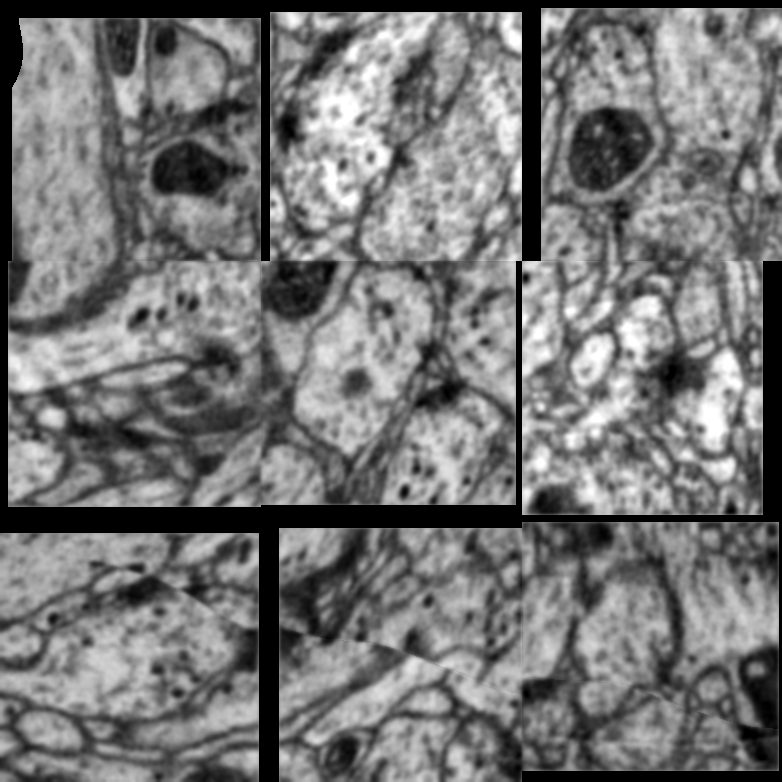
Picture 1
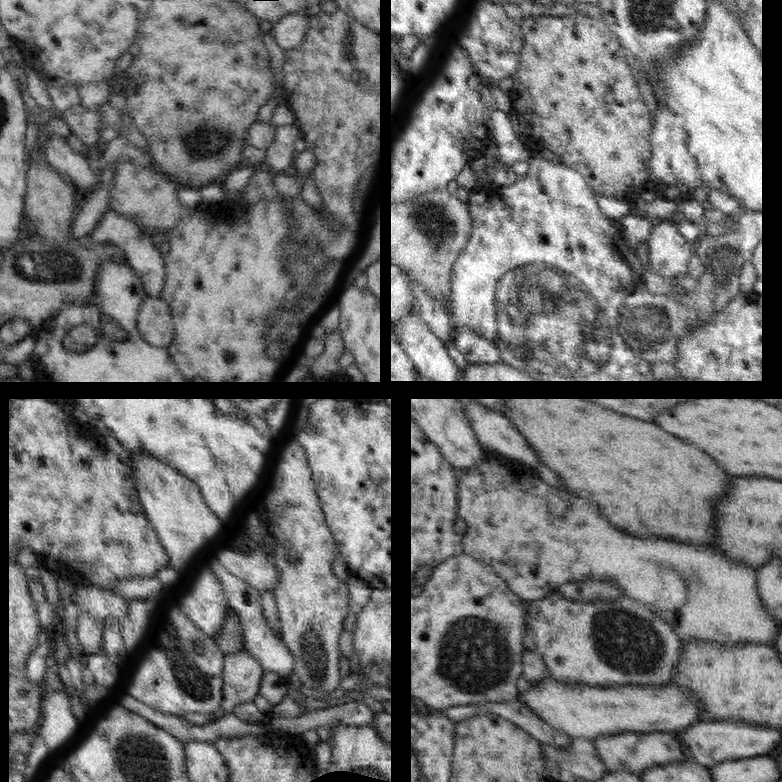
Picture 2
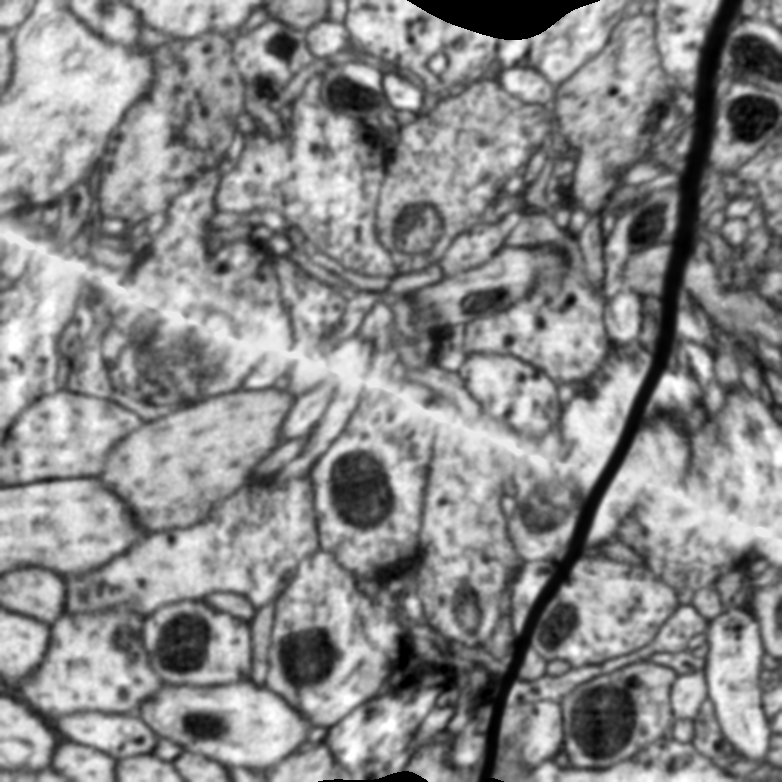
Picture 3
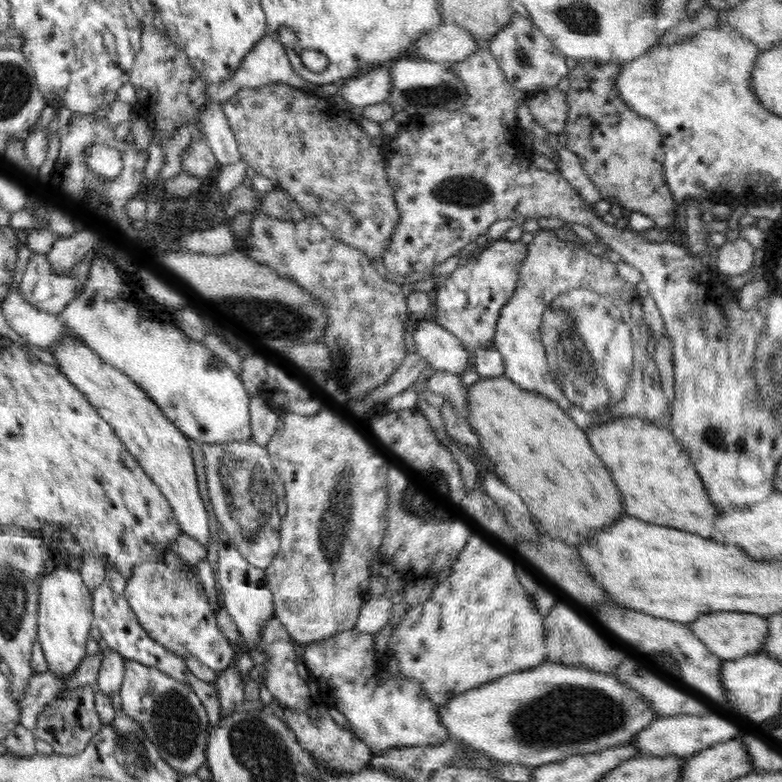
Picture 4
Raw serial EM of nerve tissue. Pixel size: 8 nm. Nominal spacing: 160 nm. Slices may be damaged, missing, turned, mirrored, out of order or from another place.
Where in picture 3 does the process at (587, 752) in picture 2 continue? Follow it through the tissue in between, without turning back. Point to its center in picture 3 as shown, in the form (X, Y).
(250, 781)

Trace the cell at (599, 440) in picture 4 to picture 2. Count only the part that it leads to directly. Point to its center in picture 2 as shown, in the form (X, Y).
(748, 436)

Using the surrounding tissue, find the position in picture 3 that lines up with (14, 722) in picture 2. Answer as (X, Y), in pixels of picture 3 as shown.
(776, 670)

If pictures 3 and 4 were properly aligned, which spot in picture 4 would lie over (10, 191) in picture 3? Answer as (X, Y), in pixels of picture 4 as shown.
(759, 189)

